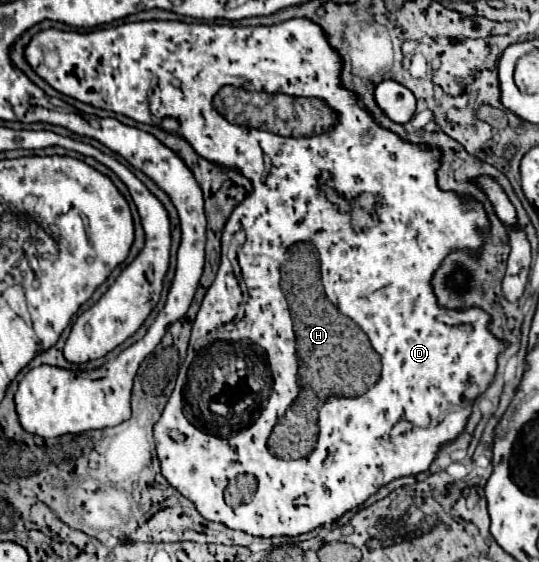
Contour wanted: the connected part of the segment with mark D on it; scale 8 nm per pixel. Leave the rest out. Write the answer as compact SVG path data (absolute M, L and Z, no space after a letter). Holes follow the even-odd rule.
M301 17L271 27L139 21L89 33L47 29L31 39L25 49L25 57L37 75L41 75L53 89L83 103L159 127L163 127L161 123L165 119L177 119L179 127L169 129L171 133L185 137L191 147L207 161L229 169L239 169L253 183L253 193L235 207L235 213L229 215L223 227L221 265L213 285L205 293L191 331L189 345L193 347L193 355L187 355L177 387L169 397L161 419L155 423L161 473L171 487L193 501L201 517L257 537L309 533L363 505L373 493L379 491L379 487L387 485L389 481L427 471L437 457L437 451L463 433L471 415L471 405L495 379L497 357L503 353L503 349L507 349L507 343L499 341L487 329L491 317L487 317L483 309L465 309L463 313L439 309L435 293L431 293L431 273L435 273L439 261L443 261L443 257L453 250L470 249L474 253L478 252L483 245L482 234L491 225L489 217L477 199L469 197L467 201L461 201L455 191L439 189L437 169L441 167L441 149L427 143L409 143L397 133L379 127L373 115L361 107L357 93L341 85L343 61L329 45L327 33L323 33L317 23ZM47 51L55 51L59 55L59 65L55 69L49 69L43 61ZM175 79L181 79L181 89L171 85ZM223 85L243 85L245 89L287 93L295 97L319 97L339 113L339 123L323 135L305 139L281 137L269 131L241 127L229 123L213 105L213 97L223 89ZM323 171L330 172L328 186L336 188L344 199L352 200L359 193L381 195L381 205L377 207L379 225L355 231L349 217L352 213L337 211L337 207L331 205L325 191L319 187L317 179ZM297 241L309 241L317 247L321 255L321 279L329 301L367 333L373 349L381 355L383 371L381 381L361 397L329 397L325 403L321 403L319 439L317 433L303 435L303 431L297 431L297 427L289 425L289 449L273 449L271 455L267 449L269 433L301 391L297 385L293 320L288 302L279 287L285 253ZM219 381L257 381L257 385L253 383L247 389L245 401L249 409L239 413L241 419L229 421L229 413L223 413L221 417L209 417L213 411L211 405L205 403L205 397L215 399L213 387Z

